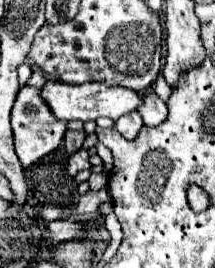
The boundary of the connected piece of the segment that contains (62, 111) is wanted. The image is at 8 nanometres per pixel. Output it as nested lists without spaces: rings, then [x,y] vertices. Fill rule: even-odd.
[[[46,80],[44,88],[42,88],[42,98],[48,102],[48,106],[52,108],[54,116],[58,116],[60,120],[98,120],[100,116],[106,116],[110,120],[118,120],[120,116],[138,110],[138,106],[142,106],[142,94],[122,88],[122,86],[106,86],[100,82],[86,82],[86,84],[64,84],[58,80]]]

